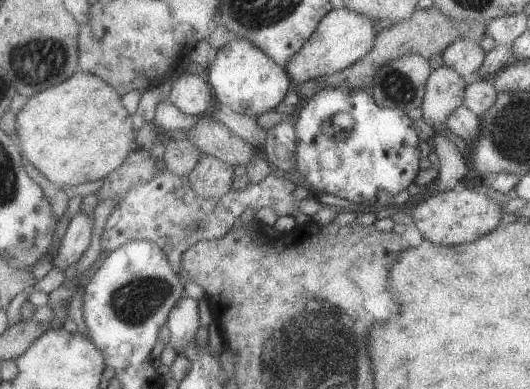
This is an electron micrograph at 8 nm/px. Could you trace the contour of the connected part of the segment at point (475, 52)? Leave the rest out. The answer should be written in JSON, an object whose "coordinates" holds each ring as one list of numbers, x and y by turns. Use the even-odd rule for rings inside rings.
{"coordinates":[[462,38,449,43,442,54,444,65,465,78,472,76,482,66,485,56,480,43]]}

